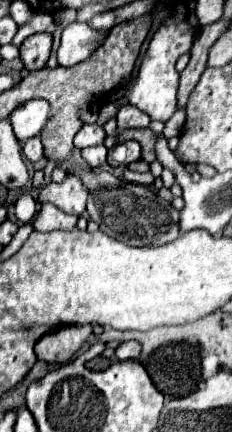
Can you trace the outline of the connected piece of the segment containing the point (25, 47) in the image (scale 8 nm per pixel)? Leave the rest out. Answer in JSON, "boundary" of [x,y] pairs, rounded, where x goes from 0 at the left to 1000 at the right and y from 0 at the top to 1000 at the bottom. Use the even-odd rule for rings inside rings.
{"boundary":[[[155,76],[103,90],[86,104],[86,137],[121,164],[164,164],[198,155],[224,113],[224,81],[216,76]]]}

